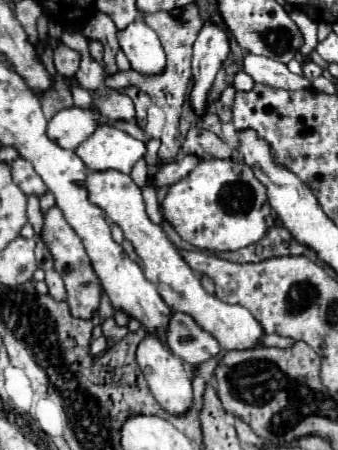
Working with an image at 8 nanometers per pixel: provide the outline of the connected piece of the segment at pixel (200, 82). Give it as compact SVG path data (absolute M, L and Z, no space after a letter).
M205 23L193 45L193 89L189 103L197 117L207 111L207 97L221 63L229 55L229 39L225 31L213 23Z

